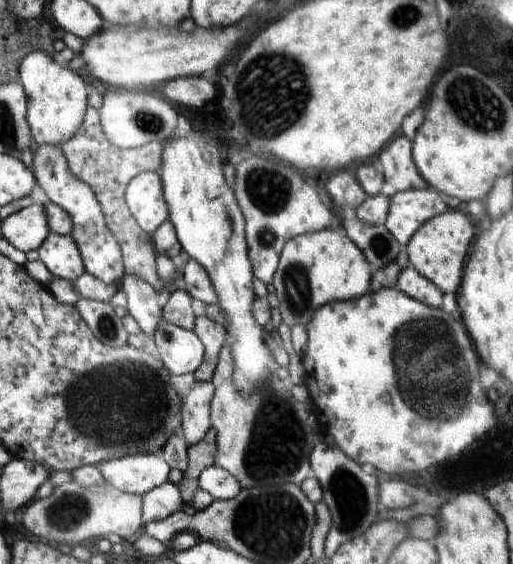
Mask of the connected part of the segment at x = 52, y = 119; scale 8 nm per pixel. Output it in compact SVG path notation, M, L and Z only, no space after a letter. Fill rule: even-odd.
M45 52L31 53L21 63L21 85L27 92L26 118L37 145L61 146L69 141L81 127L87 107L87 89L83 78L71 69L65 69Z

